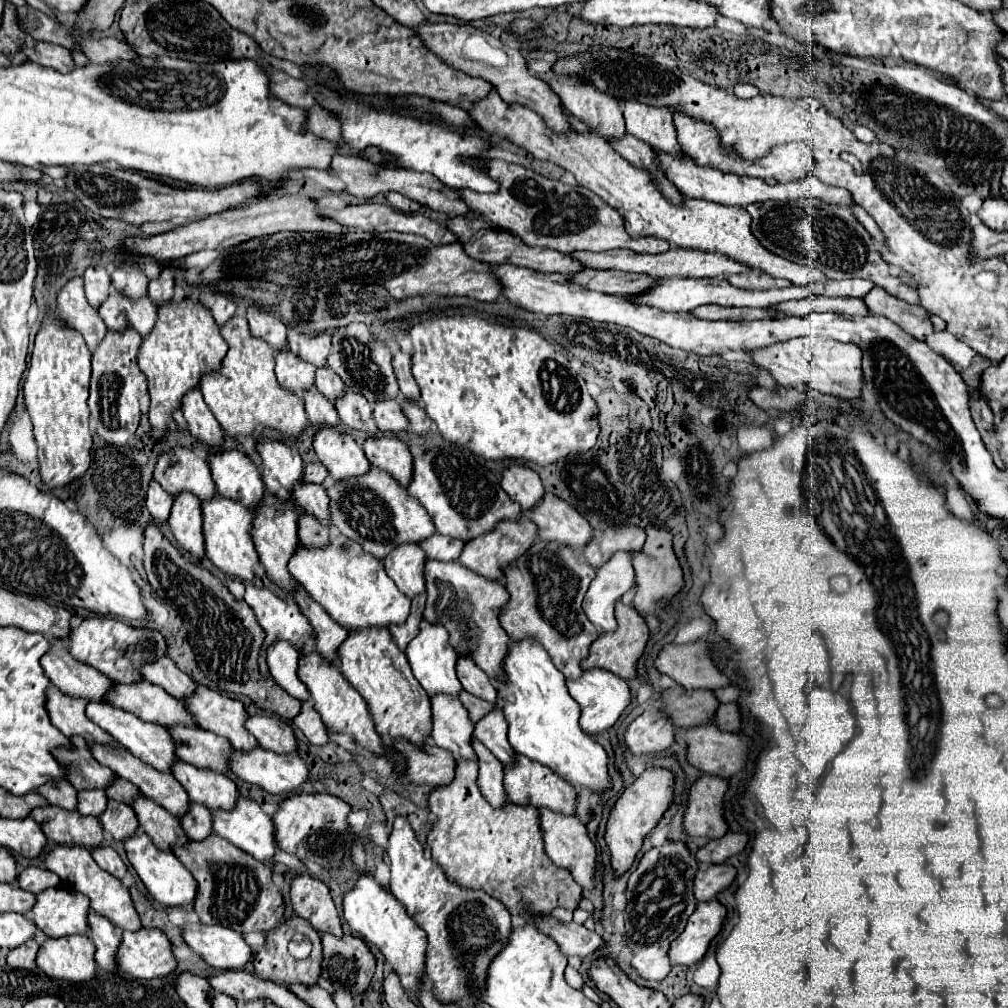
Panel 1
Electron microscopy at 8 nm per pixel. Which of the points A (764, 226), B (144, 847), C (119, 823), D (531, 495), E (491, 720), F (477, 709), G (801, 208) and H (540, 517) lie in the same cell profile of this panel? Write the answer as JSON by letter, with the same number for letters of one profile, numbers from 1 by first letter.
{"A":1,"B":2,"C":3,"D":4,"E":5,"F":6,"G":1,"H":7}

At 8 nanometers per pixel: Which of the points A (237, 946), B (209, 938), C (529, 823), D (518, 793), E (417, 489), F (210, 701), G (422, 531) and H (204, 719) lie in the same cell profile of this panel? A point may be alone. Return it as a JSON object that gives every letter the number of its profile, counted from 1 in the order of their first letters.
{"A":1,"B":1,"C":2,"D":3,"E":4,"F":5,"G":6,"H":5}

